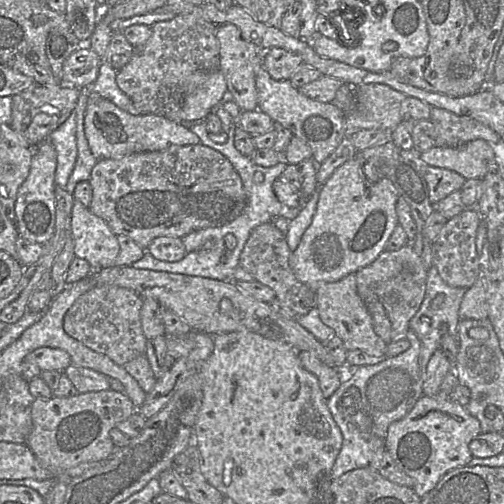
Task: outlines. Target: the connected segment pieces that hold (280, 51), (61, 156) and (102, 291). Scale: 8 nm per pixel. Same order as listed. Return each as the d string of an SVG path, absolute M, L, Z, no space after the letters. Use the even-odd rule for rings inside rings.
M279 47L266 50L262 57L262 66L275 80L289 80L303 64L299 54Z
M75 108L69 117L48 137L57 154L56 185L64 189L77 158Z
M95 286L82 294L68 309L63 320L64 331L95 352L124 366L144 354L147 345L140 318L143 298L131 289L119 286Z

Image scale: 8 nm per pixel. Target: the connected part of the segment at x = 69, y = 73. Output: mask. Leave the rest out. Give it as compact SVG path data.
M82 45L63 64L63 84L90 88L97 80L101 63L101 58L93 50Z

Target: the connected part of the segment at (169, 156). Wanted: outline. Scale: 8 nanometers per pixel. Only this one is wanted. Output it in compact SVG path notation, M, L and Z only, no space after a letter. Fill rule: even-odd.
M202 143L132 153L116 159L100 159L88 181L92 188L89 210L102 218L116 235L125 235L144 249L157 237L182 238L195 230L226 225L238 217L248 204L242 180L231 162Z

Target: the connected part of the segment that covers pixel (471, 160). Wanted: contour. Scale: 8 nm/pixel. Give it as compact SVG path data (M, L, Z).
M477 139L459 146L434 146L421 153L419 160L430 166L455 171L466 180L482 179L495 162L492 144Z

